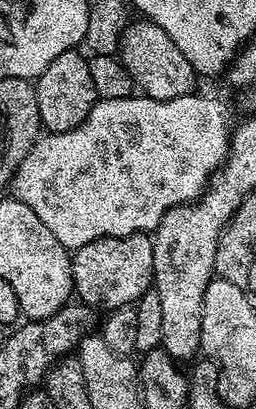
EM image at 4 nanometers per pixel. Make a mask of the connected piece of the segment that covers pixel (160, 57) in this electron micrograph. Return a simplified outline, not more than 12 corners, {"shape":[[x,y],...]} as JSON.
{"shape":[[157,23],[122,30],[118,56],[146,96],[196,92],[197,74]]}

